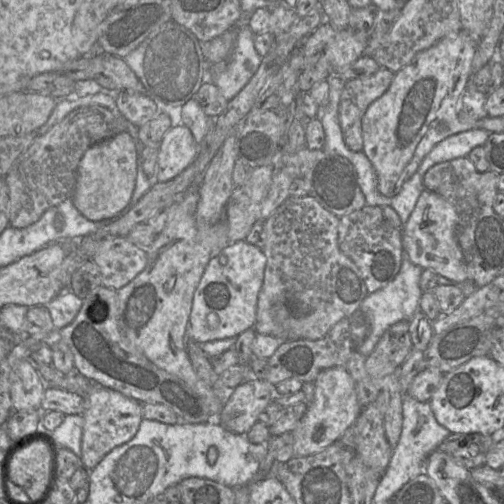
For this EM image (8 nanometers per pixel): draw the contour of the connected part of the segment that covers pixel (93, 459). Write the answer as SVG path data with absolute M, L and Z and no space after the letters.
M96 383L93 384L93 389L84 397L84 400L80 461L82 467L89 471L104 455L132 438L143 417L140 402Z

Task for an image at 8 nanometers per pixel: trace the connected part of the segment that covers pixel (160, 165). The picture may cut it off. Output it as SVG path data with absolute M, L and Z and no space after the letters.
M187 126L171 127L163 136L157 160L158 182L167 182L195 160L199 144Z

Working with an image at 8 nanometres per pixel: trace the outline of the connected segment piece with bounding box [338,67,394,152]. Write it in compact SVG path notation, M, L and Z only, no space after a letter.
M381 67L368 77L345 82L338 106L338 117L344 142L350 150L363 150L362 117L369 105L387 91L393 77L393 72Z

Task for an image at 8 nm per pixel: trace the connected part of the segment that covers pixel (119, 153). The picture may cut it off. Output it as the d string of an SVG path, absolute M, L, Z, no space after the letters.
M121 132L86 150L77 170L77 181L71 197L78 211L90 221L109 219L130 202L137 177L137 152L129 133Z

